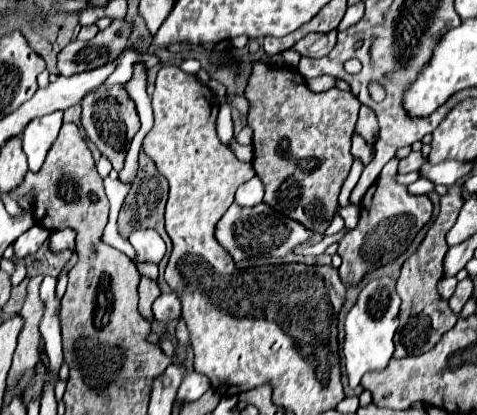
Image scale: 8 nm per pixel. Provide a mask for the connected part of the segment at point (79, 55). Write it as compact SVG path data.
M112 20L112 24L106 30L98 32L92 40L70 42L58 56L60 74L72 76L116 62L130 44L128 42L130 32L132 32L132 22Z

